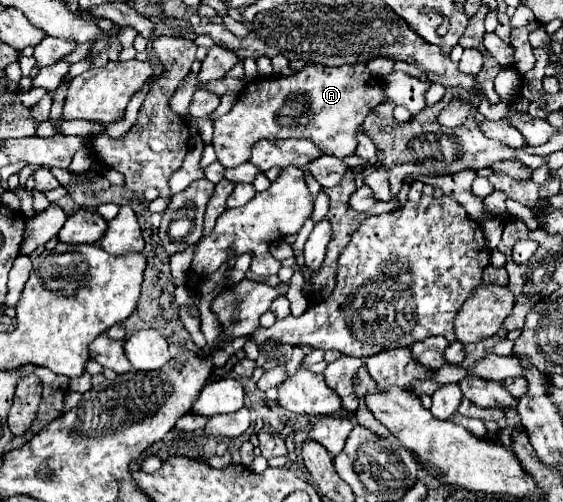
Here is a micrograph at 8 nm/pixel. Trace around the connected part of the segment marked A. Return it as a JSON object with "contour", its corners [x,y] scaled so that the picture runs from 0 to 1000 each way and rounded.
{"contour":[[[547,127],[519,151],[458,155],[433,175],[430,191],[401,231],[380,239],[380,299],[398,335],[440,323],[451,287],[462,279],[547,275],[579,307],[625,311],[636,291],[636,255],[686,195],[679,159],[664,155],[650,127],[600,135]]]}

